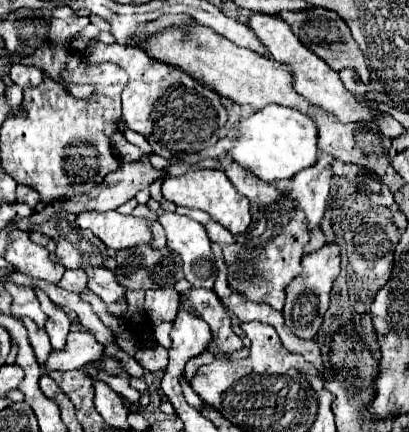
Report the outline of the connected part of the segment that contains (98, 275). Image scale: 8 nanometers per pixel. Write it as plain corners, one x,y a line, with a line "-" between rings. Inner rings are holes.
91,264
81,266
87,274
87,288
93,290
107,306
125,298
125,288
117,284
115,274
107,268
95,268

